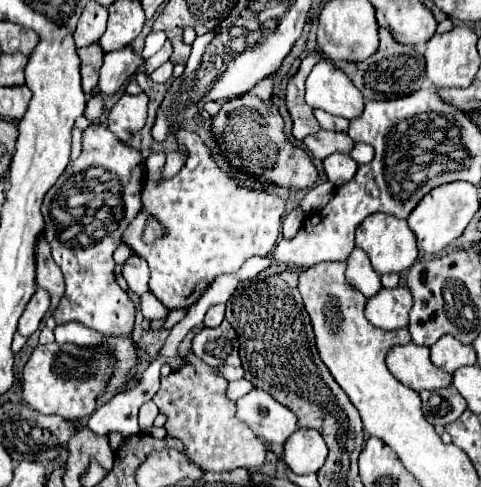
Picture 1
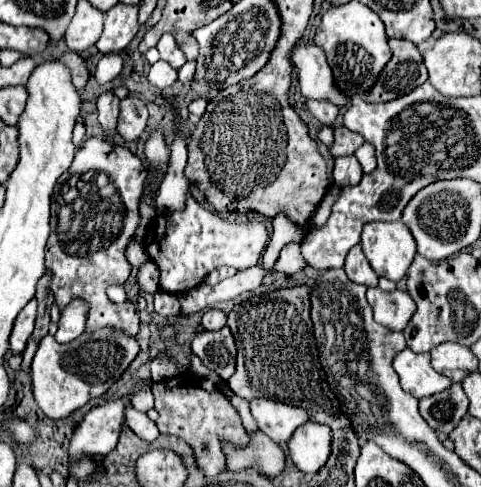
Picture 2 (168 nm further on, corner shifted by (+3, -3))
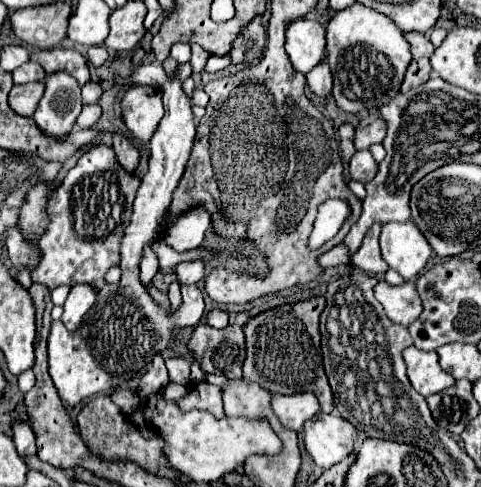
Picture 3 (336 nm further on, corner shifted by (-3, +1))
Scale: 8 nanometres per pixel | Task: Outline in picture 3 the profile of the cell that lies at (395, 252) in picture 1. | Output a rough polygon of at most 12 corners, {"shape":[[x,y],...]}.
{"shape":[[413,221],[385,223],[383,261],[405,281],[425,269],[431,245]]}

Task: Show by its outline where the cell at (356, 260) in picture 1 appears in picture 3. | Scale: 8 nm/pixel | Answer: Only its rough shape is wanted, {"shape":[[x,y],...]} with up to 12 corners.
{"shape":[[381,225],[367,231],[351,265],[381,277],[389,267],[381,259]]}

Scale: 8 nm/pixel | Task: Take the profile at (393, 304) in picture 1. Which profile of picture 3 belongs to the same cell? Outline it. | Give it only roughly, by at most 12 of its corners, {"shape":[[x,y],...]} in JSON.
{"shape":[[413,281],[375,285],[387,317],[409,327],[423,309]]}

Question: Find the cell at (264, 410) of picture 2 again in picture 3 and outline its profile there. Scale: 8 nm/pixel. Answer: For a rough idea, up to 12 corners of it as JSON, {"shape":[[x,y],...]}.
{"shape":[[313,393],[273,397],[283,427],[301,431],[319,411]]}

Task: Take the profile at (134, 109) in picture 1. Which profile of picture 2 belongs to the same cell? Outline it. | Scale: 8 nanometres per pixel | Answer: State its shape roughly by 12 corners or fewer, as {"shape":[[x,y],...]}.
{"shape":[[129,95],[121,101],[117,131],[135,141],[147,127],[147,105]]}

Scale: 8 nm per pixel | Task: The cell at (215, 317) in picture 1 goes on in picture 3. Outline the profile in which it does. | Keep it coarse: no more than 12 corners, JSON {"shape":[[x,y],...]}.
{"shape":[[213,309],[207,313],[207,323],[215,329],[227,327],[229,315]]}

